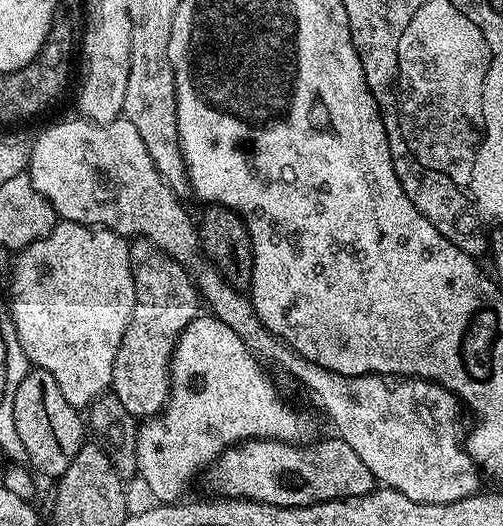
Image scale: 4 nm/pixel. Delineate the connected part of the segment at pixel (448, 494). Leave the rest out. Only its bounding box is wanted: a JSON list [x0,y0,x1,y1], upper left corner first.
[29,118,481,504]

